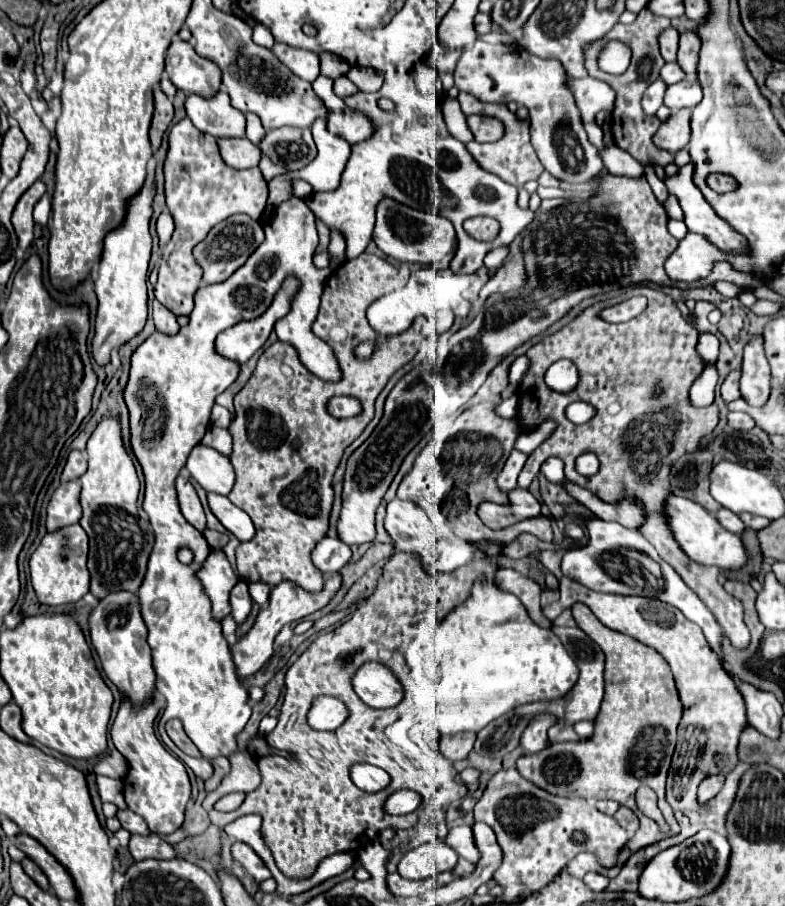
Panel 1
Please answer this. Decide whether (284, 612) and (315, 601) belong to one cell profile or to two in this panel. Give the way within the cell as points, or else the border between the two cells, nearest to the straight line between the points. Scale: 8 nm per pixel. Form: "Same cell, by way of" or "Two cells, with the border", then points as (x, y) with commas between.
Same cell, by way of (299, 605)

